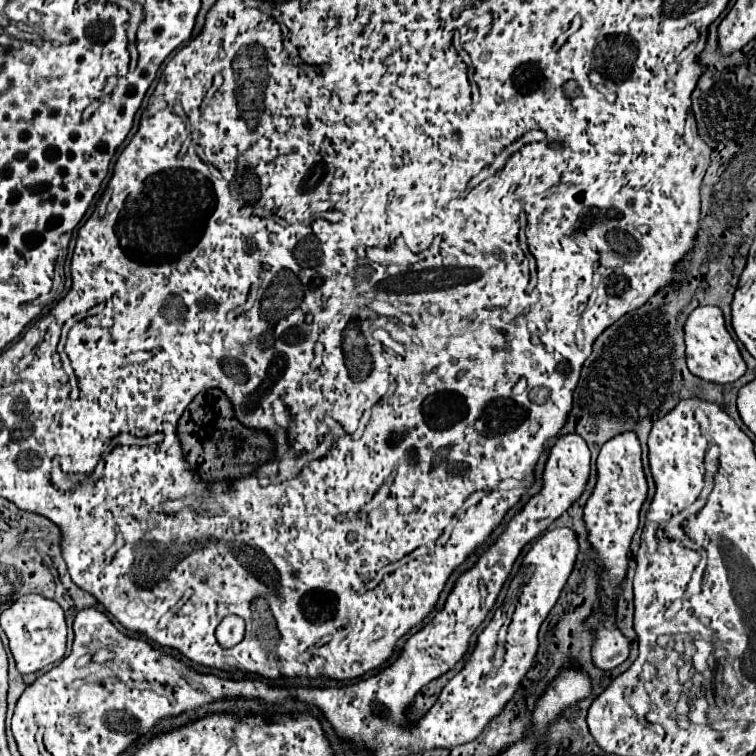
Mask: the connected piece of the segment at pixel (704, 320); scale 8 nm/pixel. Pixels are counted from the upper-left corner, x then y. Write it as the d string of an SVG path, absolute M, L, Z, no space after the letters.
M697 306L693 312L689 312L683 324L683 340L685 340L687 368L691 370L691 374L717 384L735 382L737 378L743 376L747 366L739 354L735 336L725 326L723 314L717 306Z

